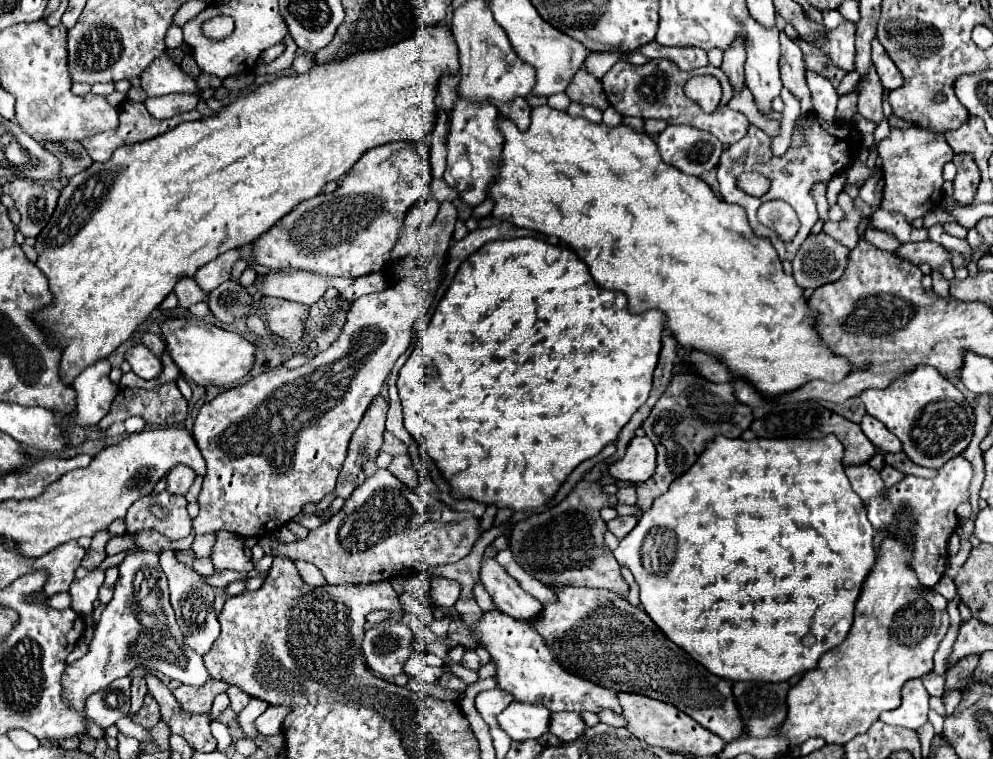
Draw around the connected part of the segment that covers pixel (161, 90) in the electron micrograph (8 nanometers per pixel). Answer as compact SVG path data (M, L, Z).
M167 54L155 58L155 62L147 70L143 70L141 86L147 96L163 96L169 92L197 96L201 92L197 82L189 74L185 74L177 64L173 64Z

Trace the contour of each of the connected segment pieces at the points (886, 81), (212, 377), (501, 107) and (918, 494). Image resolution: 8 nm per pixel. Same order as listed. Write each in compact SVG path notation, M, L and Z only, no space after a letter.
M877 38L871 42L871 46L873 46L873 66L875 66L875 70L877 70L879 78L881 78L881 84L887 90L899 88L903 84L903 78L901 78L897 66L891 62L889 54L885 52L885 48L879 44Z
M169 318L161 324L163 340L167 346L169 356L181 370L181 374L195 384L201 386L227 386L239 378L243 378L253 366L255 346L247 342L241 334L227 332L215 324L209 324L201 318Z
M515 98L513 102L493 102L493 104L497 106L497 110L499 110L503 116L511 118L511 120L519 126L519 130L527 130L531 106L527 104L525 98Z
M953 456L947 460L939 470L935 478L917 478L917 476L905 476L901 482L893 484L891 488L885 488L881 476L877 470L873 470L869 464L857 464L857 466L845 466L845 474L853 486L853 490L863 500L869 522L879 532L889 532L895 526L895 512L899 506L909 506L913 510L915 518L915 552L913 552L913 570L919 576L921 584L931 588L935 586L945 570L949 552L947 542L949 536L957 530L959 518L957 518L957 506L961 502L969 502L969 484L973 478L973 466L963 456Z

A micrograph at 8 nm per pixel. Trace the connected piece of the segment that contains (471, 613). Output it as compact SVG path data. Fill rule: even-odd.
M459 598L455 602L455 610L459 612L459 616L465 620L465 622L475 622L475 618L479 614L483 614L475 602L475 598Z

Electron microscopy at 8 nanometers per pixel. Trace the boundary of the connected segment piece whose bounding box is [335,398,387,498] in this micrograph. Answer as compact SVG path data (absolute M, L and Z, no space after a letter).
M375 398L375 402L367 408L367 414L363 416L363 422L355 430L347 458L343 462L343 468L337 478L337 496L347 498L347 494L353 494L365 478L375 474L379 468L375 464L375 458L381 452L383 446L383 432L385 432L385 420L387 420L387 402L383 398Z

